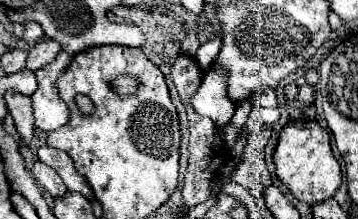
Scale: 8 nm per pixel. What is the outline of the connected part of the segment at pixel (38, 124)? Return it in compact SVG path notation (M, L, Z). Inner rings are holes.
M61 51L53 63L35 71L37 83L39 83L39 89L31 97L35 129L49 133L49 131L63 127L69 121L69 109L63 103L63 99L59 97L59 93L55 89L55 81L57 81L57 75L61 75L67 69L71 59L73 59L73 55Z

